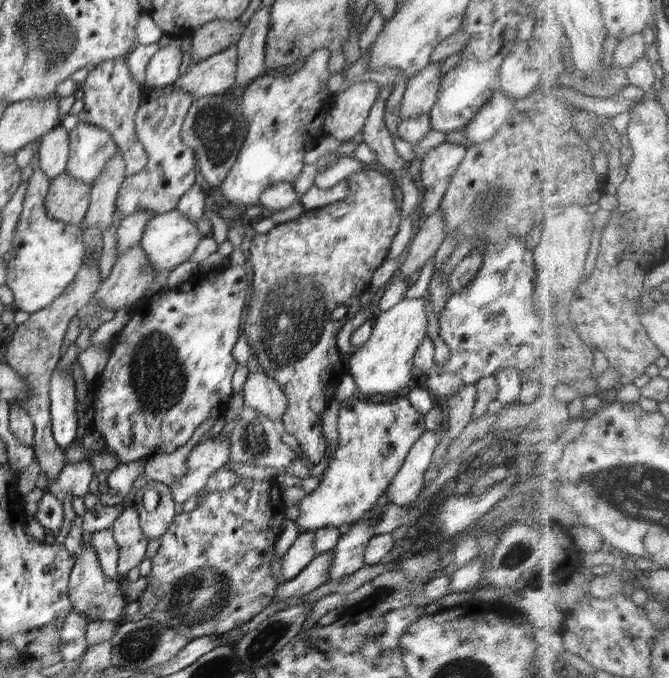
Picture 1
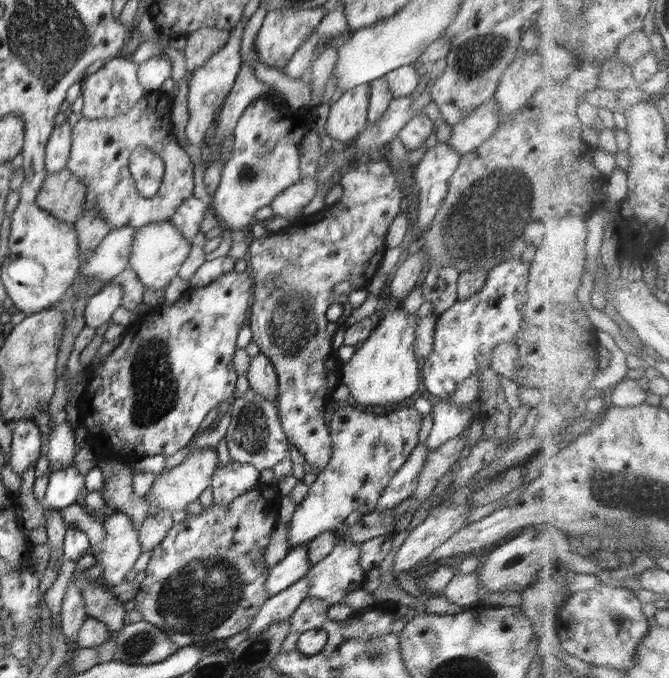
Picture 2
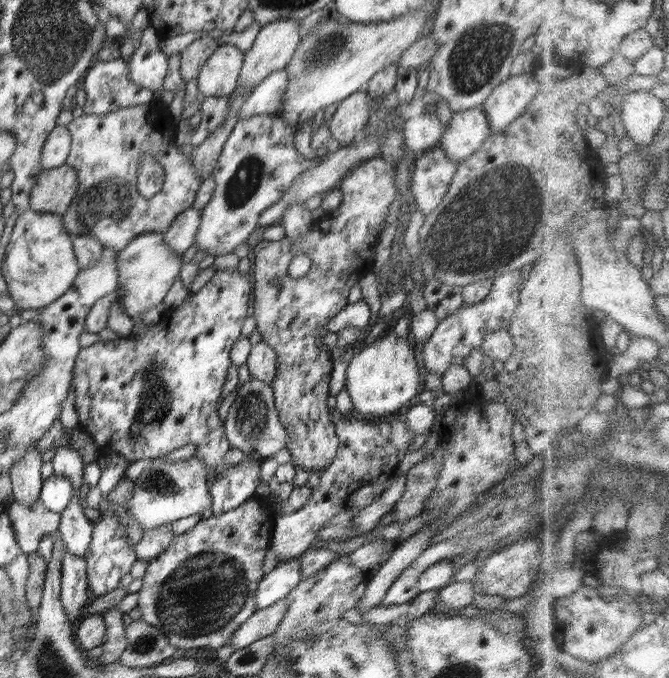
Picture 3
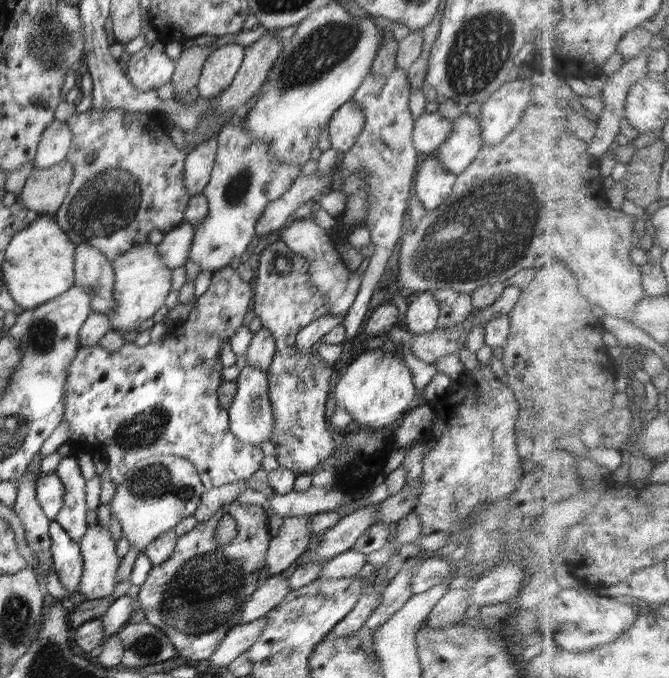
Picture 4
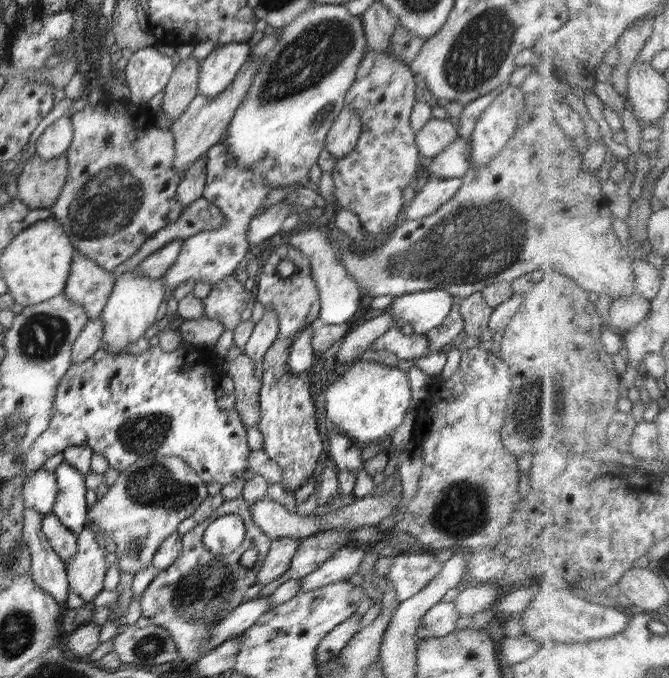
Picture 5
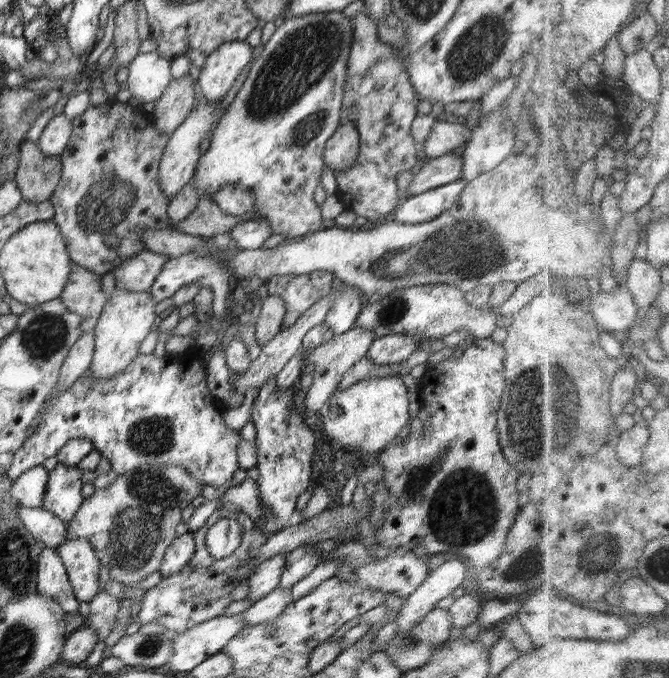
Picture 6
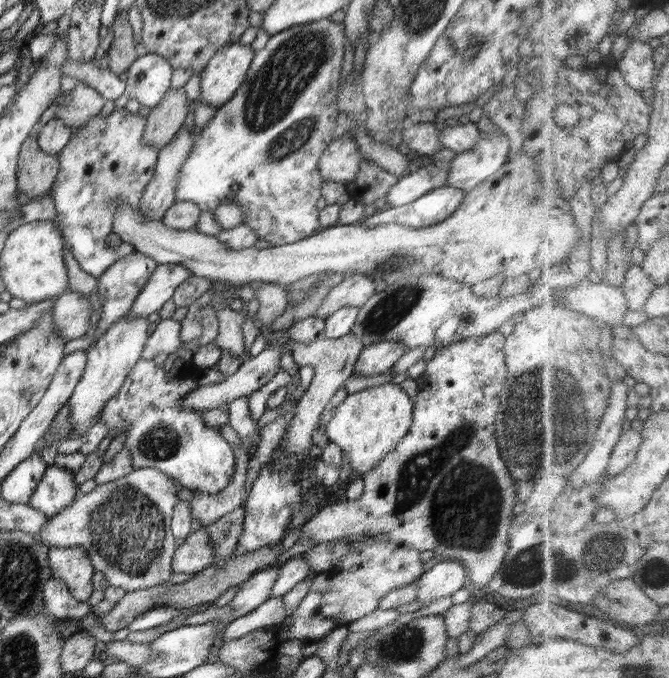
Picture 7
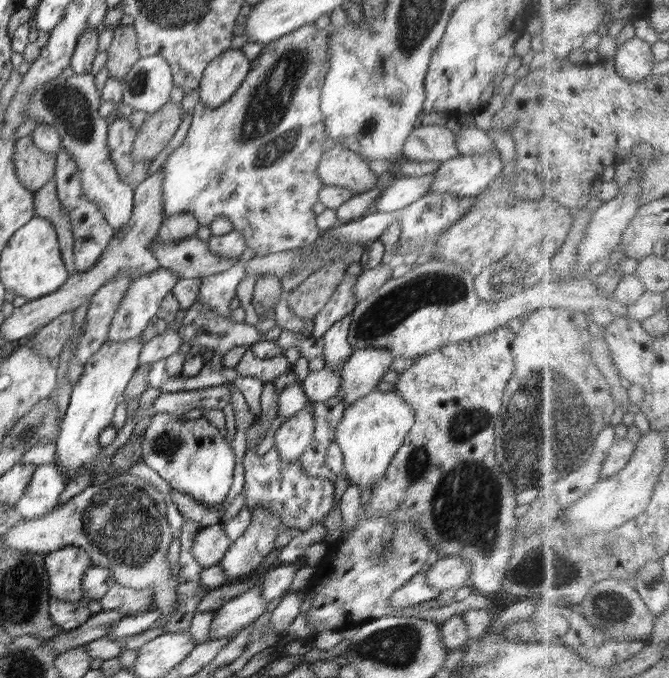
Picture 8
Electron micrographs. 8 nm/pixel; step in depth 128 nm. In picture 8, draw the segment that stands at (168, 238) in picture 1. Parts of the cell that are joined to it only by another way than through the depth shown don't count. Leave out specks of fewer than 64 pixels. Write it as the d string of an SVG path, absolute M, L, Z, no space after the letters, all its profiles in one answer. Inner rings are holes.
M142 335L135 339L122 342L118 341L117 343L108 341L85 362L83 374L76 382L75 387L72 388L72 396L70 396L68 408L62 418L59 433L55 441L55 465L65 474L66 482L70 481L74 473L79 471L79 468L82 468L84 464L94 461L96 454L100 452L102 446L100 446L98 442L99 434L108 425L112 424L114 410L116 410L118 403L121 402L130 380L133 378L137 368L141 365L139 356L144 343L145 340L142 339Z

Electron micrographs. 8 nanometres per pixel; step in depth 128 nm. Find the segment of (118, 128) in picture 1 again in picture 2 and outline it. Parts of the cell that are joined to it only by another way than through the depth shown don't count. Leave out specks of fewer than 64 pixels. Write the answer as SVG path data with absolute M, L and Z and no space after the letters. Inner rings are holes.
M120 56L113 57L106 62L97 72L86 76L82 87L82 116L90 120L100 118L116 118L126 114L147 91L140 84L138 78L139 64L128 61ZM136 148L132 151L127 168L144 198L150 198L158 192L165 169L158 155L148 153L143 148Z

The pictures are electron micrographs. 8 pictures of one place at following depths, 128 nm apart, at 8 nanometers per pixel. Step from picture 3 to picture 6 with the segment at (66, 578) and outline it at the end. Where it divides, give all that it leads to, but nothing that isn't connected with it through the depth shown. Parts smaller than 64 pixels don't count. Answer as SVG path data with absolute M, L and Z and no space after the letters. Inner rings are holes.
M19 505L15 513L28 534L42 542L42 545L54 549L68 538L66 523L42 507L26 508Z

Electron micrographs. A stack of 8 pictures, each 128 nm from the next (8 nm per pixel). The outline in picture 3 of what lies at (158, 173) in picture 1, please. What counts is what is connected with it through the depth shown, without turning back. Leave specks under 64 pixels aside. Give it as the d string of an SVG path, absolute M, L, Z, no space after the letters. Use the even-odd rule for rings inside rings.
M150 101L104 115L84 113L72 119L67 127L72 142L66 164L76 170L79 180L77 193L66 214L61 217L65 229L70 234L91 234L92 238L96 238L103 248L120 251L139 234L166 232L180 213L193 206L202 180L193 167L189 155L183 154L175 142L176 124L170 117L169 107L166 104L156 104L155 101ZM146 153L153 154L153 157L162 165L165 174L163 187L152 198L144 198L137 189L137 170L140 159Z

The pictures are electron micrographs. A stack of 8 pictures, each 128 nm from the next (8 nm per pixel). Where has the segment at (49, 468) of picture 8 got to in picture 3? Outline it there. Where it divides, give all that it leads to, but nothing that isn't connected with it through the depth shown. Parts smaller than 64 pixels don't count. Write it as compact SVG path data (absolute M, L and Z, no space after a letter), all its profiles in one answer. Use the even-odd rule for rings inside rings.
M59 446L51 459L53 474L62 475L72 481L73 495L70 504L61 512L58 536L64 543L65 550L74 556L83 557L91 543L93 522L87 518L78 502L79 488L84 482L84 460L78 450L70 446Z

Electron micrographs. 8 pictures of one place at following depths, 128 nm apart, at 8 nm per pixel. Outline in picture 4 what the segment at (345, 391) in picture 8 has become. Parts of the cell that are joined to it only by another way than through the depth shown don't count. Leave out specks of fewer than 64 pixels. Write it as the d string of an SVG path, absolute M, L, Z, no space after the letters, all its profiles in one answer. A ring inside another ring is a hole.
M467 319L460 326L452 326L444 330L435 329L426 334L407 333L404 329L397 327L390 329L387 334L397 346L410 345L416 358L426 364L434 365L439 358L444 358L449 354L459 355L460 349L465 346L467 336L474 327L476 327L476 322L472 324Z

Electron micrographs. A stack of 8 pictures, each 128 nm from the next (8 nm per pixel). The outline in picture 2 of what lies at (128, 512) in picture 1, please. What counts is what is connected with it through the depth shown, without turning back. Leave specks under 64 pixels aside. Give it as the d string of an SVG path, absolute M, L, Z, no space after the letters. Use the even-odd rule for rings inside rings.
M116 512L102 522L106 532L106 539L101 541L95 549L96 557L103 572L98 580L108 588L124 582L126 574L134 568L143 548L139 535L130 520L131 516Z

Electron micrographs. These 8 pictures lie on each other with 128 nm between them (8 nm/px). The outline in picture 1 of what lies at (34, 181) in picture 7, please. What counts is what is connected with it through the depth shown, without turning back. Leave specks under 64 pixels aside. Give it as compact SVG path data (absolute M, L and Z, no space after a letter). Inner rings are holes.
M66 172L51 179L45 207L48 216L53 219L80 226L86 216L90 197L91 184Z

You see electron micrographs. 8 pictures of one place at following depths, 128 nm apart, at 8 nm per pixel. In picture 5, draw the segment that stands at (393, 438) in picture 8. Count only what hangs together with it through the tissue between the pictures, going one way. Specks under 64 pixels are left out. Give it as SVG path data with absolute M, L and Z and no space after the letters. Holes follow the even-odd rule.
M356 361L347 366L327 384L326 416L342 434L348 435L359 445L381 443L390 439L399 424L402 424L412 403L412 390L407 372L395 366L386 366L378 361Z

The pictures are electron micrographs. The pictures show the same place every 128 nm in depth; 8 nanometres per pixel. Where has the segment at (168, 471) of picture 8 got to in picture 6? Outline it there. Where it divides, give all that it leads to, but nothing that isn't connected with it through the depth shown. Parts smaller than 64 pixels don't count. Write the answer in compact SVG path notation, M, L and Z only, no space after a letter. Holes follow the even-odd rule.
M195 350L184 353L183 355L164 355L162 358L156 355L143 355L138 354L133 358L133 361L124 367L124 370L120 371L120 374L116 374L114 378L110 380L92 380L92 369L86 370L84 376L80 376L72 386L68 387L68 390L52 396L51 403L47 406L47 409L42 415L41 421L37 424L35 431L22 443L20 450L16 451L14 460L7 470L6 476L12 480L18 478L18 475L29 468L40 466L44 460L48 460L50 456L56 456L60 448L62 448L69 440L74 438L85 438L92 442L93 447L100 452L101 456L104 456L111 464L113 471L120 475L135 469L137 466L143 464L177 464L186 469L194 478L197 478L204 486L219 487L221 484L227 484L234 476L234 472L240 468L238 464L238 454L236 448L238 448L238 441L241 439L240 430L232 429L226 425L224 421L224 408L219 405L218 398L210 393L207 386L207 374L205 370L205 364L200 354Z

